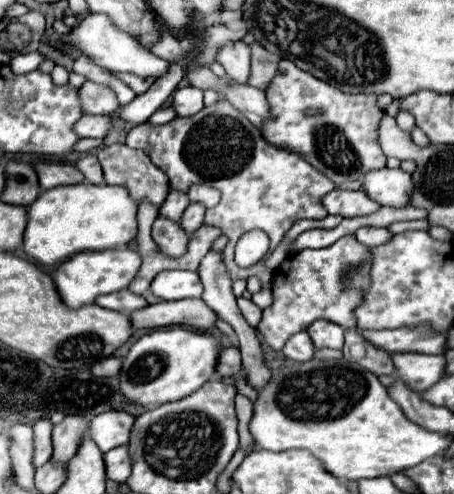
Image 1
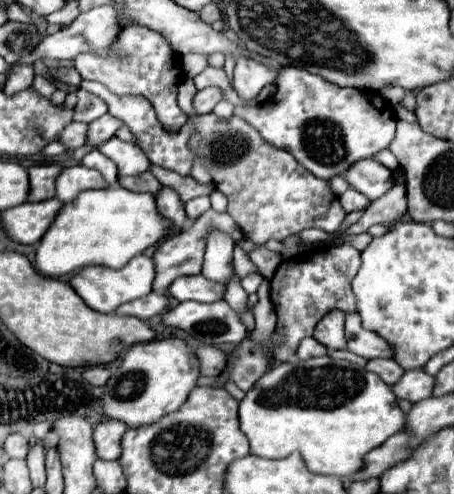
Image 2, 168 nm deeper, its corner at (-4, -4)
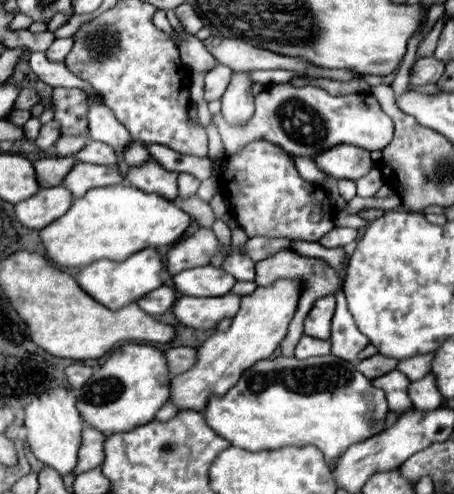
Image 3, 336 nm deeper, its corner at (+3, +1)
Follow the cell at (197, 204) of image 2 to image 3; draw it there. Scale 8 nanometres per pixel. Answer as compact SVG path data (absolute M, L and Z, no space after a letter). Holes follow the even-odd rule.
M180 173L178 175L178 191L180 191L182 197L194 195L198 191L198 185L200 185L200 181L194 175L190 175L190 173Z

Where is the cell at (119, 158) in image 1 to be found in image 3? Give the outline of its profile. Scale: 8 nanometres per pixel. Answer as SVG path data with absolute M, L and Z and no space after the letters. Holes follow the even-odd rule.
M88 95L88 121L90 121L90 139L108 143L116 149L118 155L122 155L124 147L132 141L128 129L120 125L120 121L114 117L114 113L102 103L100 97Z

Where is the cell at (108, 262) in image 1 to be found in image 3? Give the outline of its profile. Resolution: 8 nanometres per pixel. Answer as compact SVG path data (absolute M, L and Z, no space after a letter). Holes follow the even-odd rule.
M148 247L148 249L142 249L142 251L134 253L132 257L128 257L122 263L100 259L100 261L84 267L76 275L76 281L78 281L78 285L86 293L90 293L104 307L108 307L108 309L120 309L120 307L124 307L128 303L138 301L146 293L158 289L162 285L162 277L160 277L162 269L164 269L164 263L162 263L160 253L156 249L152 249L152 247Z

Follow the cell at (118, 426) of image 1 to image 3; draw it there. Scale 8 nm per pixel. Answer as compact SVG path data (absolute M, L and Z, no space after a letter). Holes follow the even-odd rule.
M84 427L82 431L82 445L80 445L80 451L78 451L78 463L76 463L76 469L72 475L80 475L88 469L94 469L94 467L100 467L102 461L104 461L104 435L92 427Z

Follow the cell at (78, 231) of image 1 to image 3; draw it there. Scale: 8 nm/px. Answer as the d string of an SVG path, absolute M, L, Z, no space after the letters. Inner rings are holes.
M114 185L114 187L100 187L90 189L82 199L76 199L68 213L64 213L60 219L50 223L40 231L42 243L46 247L48 259L54 261L58 267L86 267L98 259L110 259L110 261L124 261L132 253L142 251L144 247L162 247L162 245L174 245L182 239L192 219L188 213L184 213L180 207L176 207L174 201L168 201L154 193L144 193L132 185Z

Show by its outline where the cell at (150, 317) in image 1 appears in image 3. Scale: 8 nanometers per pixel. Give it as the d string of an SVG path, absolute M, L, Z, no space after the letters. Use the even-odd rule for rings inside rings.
M240 295L222 297L180 297L174 305L176 319L194 329L214 329L224 317L234 317L240 307Z

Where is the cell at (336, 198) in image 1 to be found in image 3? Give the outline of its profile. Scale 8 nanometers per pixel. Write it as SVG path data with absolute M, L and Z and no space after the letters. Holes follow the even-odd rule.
M340 179L338 181L338 189L340 189L340 195L350 201L354 195L356 195L356 183L350 181L350 179Z

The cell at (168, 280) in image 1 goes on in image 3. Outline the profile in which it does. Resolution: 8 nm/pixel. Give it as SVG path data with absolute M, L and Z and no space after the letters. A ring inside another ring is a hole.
M194 267L174 275L174 285L182 295L194 297L220 297L230 293L236 279L220 267Z

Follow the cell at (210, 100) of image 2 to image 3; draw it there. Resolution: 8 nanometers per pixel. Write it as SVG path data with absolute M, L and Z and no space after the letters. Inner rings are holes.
M216 65L216 69L208 71L206 75L206 89L204 89L204 101L214 101L220 99L230 83L232 77L232 69L228 69L226 65Z

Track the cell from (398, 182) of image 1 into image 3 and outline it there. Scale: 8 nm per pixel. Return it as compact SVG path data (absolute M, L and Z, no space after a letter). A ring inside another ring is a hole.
M336 145L336 149L326 149L320 157L314 157L314 163L320 171L330 171L326 175L334 179L352 181L358 181L374 167L370 151L356 145Z

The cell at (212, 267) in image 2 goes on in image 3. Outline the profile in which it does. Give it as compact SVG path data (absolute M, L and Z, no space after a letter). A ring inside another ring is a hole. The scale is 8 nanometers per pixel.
M198 195L192 197L178 197L180 209L184 209L192 219L198 221L200 227L212 227L214 213L206 201L202 201Z

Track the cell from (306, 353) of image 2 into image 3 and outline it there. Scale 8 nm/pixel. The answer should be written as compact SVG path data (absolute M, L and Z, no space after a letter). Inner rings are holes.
M304 335L300 339L300 343L296 345L296 357L300 359L308 359L308 357L316 357L316 355L328 355L330 353L330 341L322 341L322 339L314 339Z

